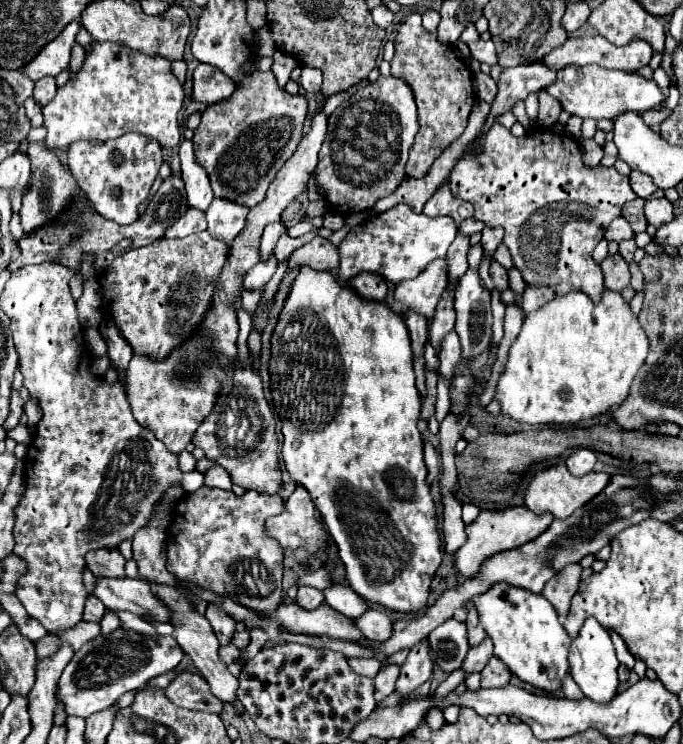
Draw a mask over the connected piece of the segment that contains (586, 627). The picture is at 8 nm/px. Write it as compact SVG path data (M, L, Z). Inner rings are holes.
M589 617L583 623L579 635L573 637L569 643L569 671L575 683L581 687L585 697L591 697L597 703L605 703L617 695L617 685L619 685L617 667L619 667L619 661L617 661L615 647L611 643L609 633L599 625L597 619Z

